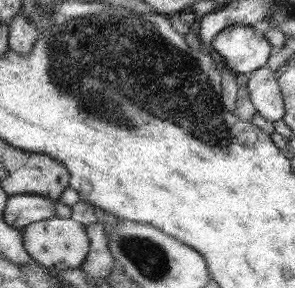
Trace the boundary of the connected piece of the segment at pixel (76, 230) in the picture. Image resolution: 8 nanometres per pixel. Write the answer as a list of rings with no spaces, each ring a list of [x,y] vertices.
[[[53,216],[26,225],[21,229],[21,243],[27,255],[45,270],[63,271],[79,268],[87,253],[89,242],[85,226],[71,218]]]

